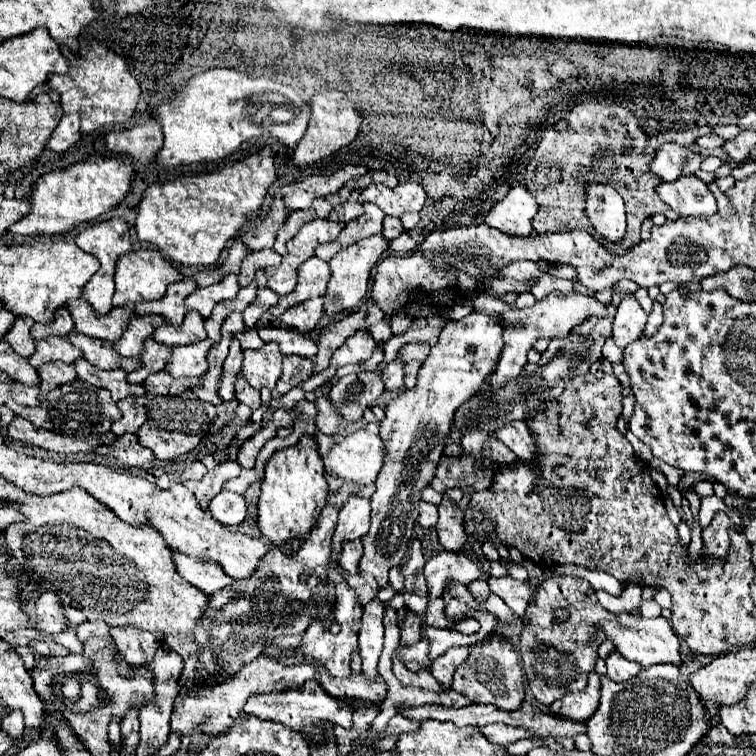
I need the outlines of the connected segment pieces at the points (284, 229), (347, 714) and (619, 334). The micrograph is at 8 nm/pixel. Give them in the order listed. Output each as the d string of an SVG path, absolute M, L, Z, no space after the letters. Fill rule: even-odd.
M293 212L293 214L289 214L287 220L285 220L285 224L281 226L281 230L277 232L277 240L275 240L273 250L283 256L285 254L285 244L299 232L299 228L303 224L305 224L305 212Z
M305 682L305 686L301 686L299 690L287 690L281 694L255 694L247 700L247 704L243 706L243 712L249 716L263 718L263 720L281 722L297 732L311 728L311 726L321 726L325 722L333 726L349 728L351 716L353 716L353 710L349 706L341 706L341 702L329 696L317 682Z
M635 296L623 298L623 302L619 304L617 314L613 318L611 338L615 340L615 344L619 348L625 348L627 344L635 342L643 334L645 322L647 322L647 314L643 312L643 308L635 300Z

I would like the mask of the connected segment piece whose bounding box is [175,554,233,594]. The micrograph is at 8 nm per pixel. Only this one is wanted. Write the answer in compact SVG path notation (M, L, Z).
M175 554L175 558L177 558L177 572L205 594L213 594L233 582L217 562L189 558L185 554Z

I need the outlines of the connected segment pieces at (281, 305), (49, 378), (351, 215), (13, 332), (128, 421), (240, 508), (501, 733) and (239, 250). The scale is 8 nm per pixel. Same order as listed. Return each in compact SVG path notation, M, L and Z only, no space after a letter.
M317 256L309 258L305 264L299 266L299 278L297 278L295 290L291 294L279 298L277 306L273 306L269 312L279 318L287 308L293 308L299 302L305 302L313 296L323 296L327 282L329 282L327 262L321 262Z
M47 362L37 368L37 374L39 374L39 390L41 390L39 396L45 396L55 386L61 386L61 384L77 378L73 366L63 364L63 362Z
M353 190L349 200L343 206L337 208L337 220L339 222L347 224L347 222L351 222L351 220L355 220L355 218L359 218L363 214L363 204L359 204L357 198L359 198L359 190Z
M17 316L13 326L9 328L9 332L5 334L5 340L11 344L11 348L21 354L23 358L29 358L35 352L35 340L31 338L31 326L33 326L33 318L25 318L25 316Z
M125 398L125 400L121 400L117 404L123 416L111 426L111 432L115 436L123 436L125 432L137 432L145 424L145 420L147 420L145 408L143 406L141 408L135 408L133 402L135 402L135 398Z
M217 494L211 502L209 502L209 512L213 514L213 518L221 524L227 526L237 526L245 520L245 512L247 512L247 504L243 500L243 496L239 494Z
M489 724L489 726L483 726L479 728L479 732L489 738L489 742L497 744L497 746L507 746L511 742L517 742L521 738L535 738L533 734L529 734L527 730L521 730L521 728L513 728L513 726L507 726L507 724Z
M237 238L229 250L229 254L223 265L223 272L225 274L239 274L240 267L237 266L242 263L247 253L246 246Z

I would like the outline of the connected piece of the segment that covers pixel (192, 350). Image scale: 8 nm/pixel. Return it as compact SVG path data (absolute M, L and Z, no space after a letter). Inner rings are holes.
M209 340L195 342L189 346L175 346L171 352L171 360L165 364L163 370L175 378L199 378L207 370L205 354L209 352L209 346L213 346L213 342Z

